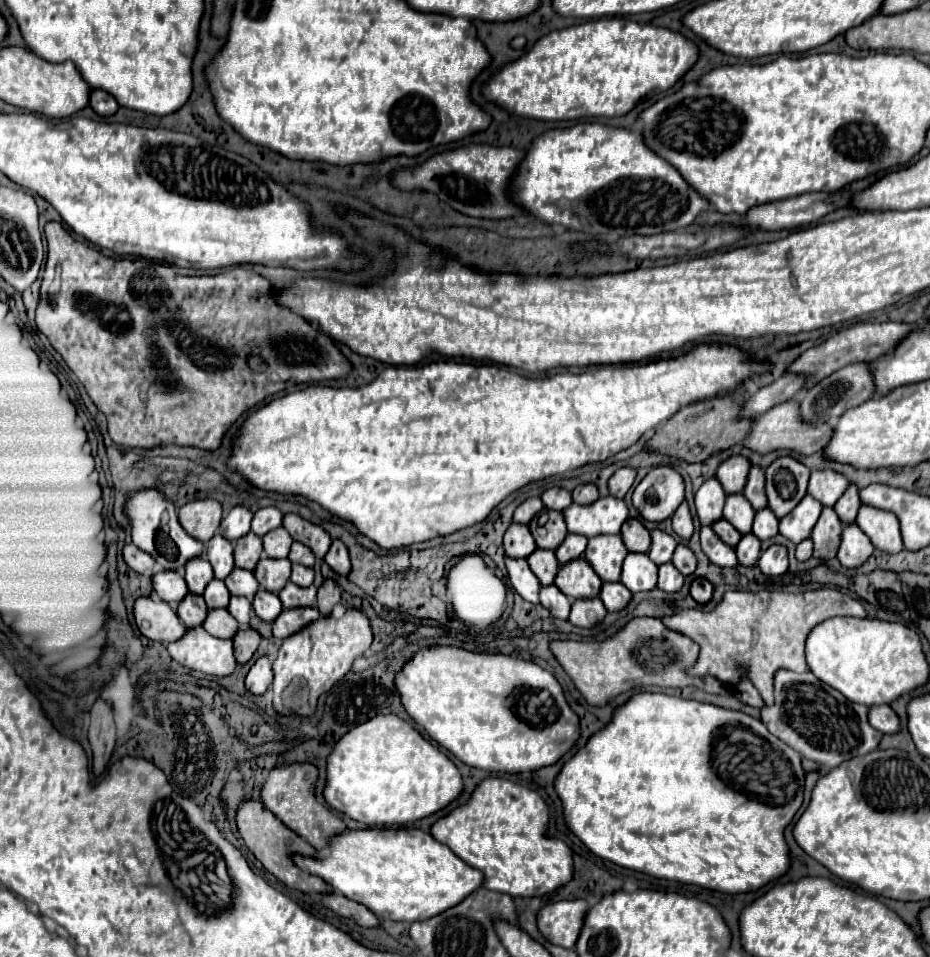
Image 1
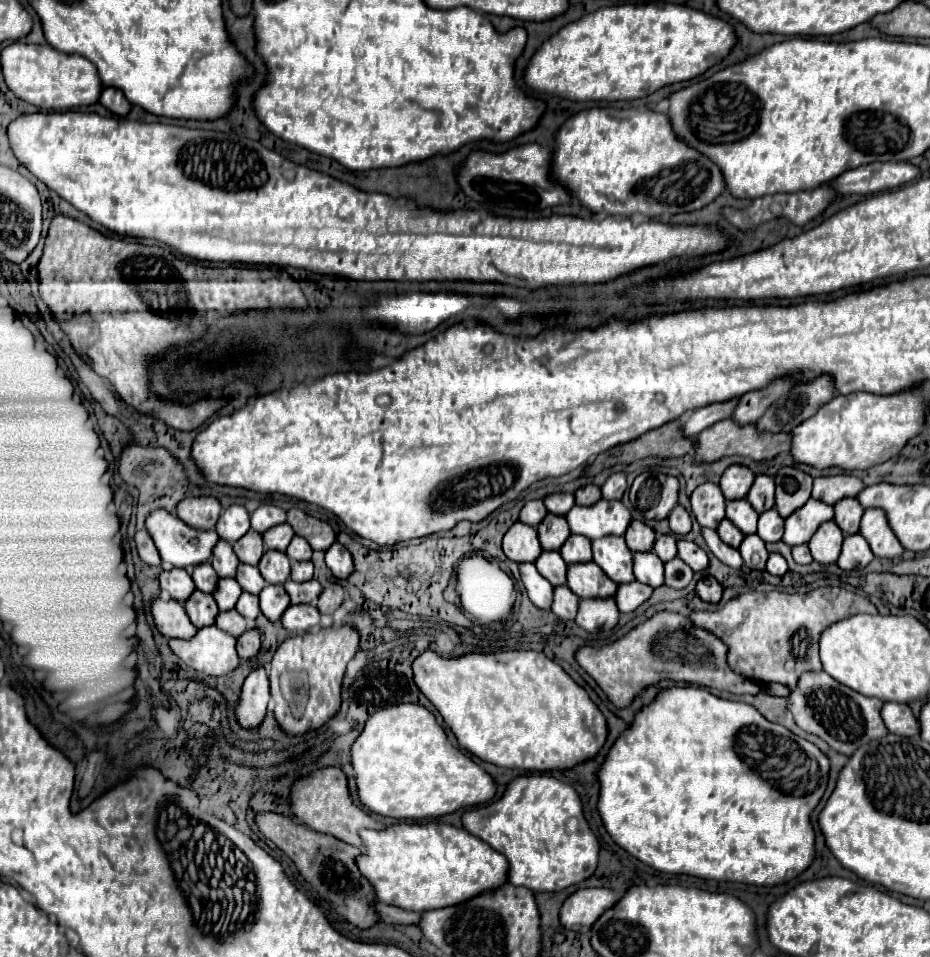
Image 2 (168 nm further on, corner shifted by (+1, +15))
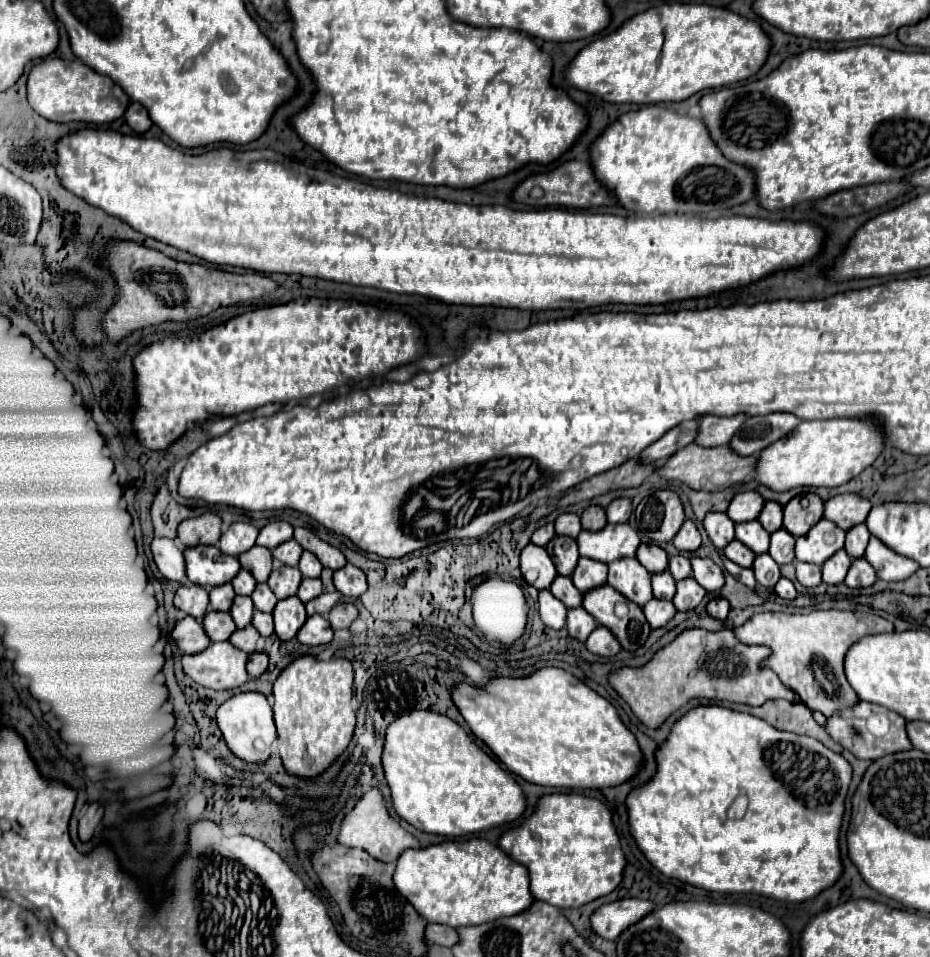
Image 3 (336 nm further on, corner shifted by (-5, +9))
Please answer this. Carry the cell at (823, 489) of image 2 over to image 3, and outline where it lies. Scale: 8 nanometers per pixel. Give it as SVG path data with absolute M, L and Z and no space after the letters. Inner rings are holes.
M840 494L824 502L824 518L834 522L844 532L856 524L864 524L872 504L856 494Z

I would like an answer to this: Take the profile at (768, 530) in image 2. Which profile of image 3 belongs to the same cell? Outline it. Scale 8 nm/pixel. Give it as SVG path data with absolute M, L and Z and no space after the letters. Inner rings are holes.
M784 528L782 530L776 530L772 536L770 536L770 556L778 562L778 564L792 564L796 560L796 554L794 554L794 542L796 538L790 536Z

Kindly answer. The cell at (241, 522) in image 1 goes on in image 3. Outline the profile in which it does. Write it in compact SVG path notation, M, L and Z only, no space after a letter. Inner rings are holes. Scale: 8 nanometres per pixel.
M234 522L220 538L218 546L228 556L240 556L256 544L258 528L246 522Z

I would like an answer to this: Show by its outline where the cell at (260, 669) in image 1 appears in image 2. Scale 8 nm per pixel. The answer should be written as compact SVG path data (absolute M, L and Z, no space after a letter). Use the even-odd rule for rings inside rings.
M264 666L254 668L242 688L242 696L240 696L240 704L236 710L238 722L244 728L256 728L268 708L268 700L270 700L270 682L268 682L268 674Z

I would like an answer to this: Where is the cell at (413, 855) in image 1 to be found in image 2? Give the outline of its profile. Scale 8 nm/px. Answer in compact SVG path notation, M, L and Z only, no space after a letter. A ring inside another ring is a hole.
M412 822L412 824L392 824L392 826L386 826L384 830L360 830L360 840L362 840L362 848L360 848L360 854L356 856L356 866L358 870L364 874L364 878L372 884L376 896L380 898L380 902L384 904L392 904L392 906L400 906L404 910L410 910L410 912L426 912L426 910L432 910L432 908L444 908L448 904L460 904L460 900L468 900L484 890L492 890L492 888L498 888L500 884L506 882L506 872L508 872L508 862L504 860L504 856L496 850L492 850L488 844L484 844L480 838L474 838L472 834L468 834L466 830L462 828L454 828L454 826L448 826L448 824L442 824L442 822L426 822L426 824L420 824L420 822Z

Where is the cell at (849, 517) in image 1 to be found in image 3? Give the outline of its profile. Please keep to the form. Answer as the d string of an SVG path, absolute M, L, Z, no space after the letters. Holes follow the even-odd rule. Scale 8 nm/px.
M864 524L862 526L854 526L854 530L846 532L846 546L844 546L844 550L848 552L850 558L862 558L864 550L868 546L868 540L870 540L868 528Z

